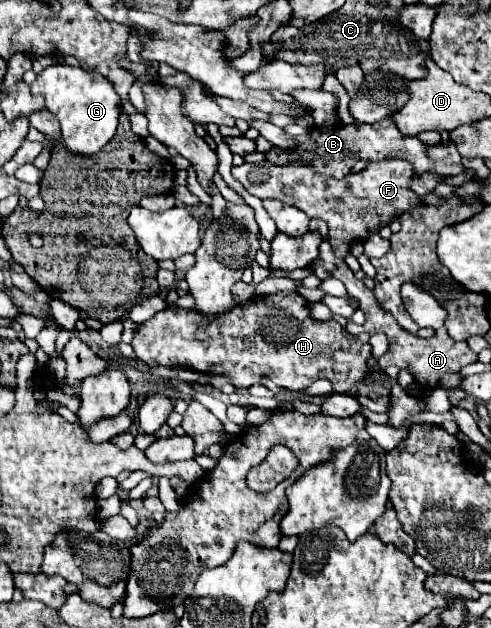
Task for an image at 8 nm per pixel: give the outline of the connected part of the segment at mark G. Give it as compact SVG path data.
M52 64L30 84L30 92L46 98L46 110L58 118L62 140L72 154L94 156L114 138L120 116L120 96L100 74L72 68L68 64Z

